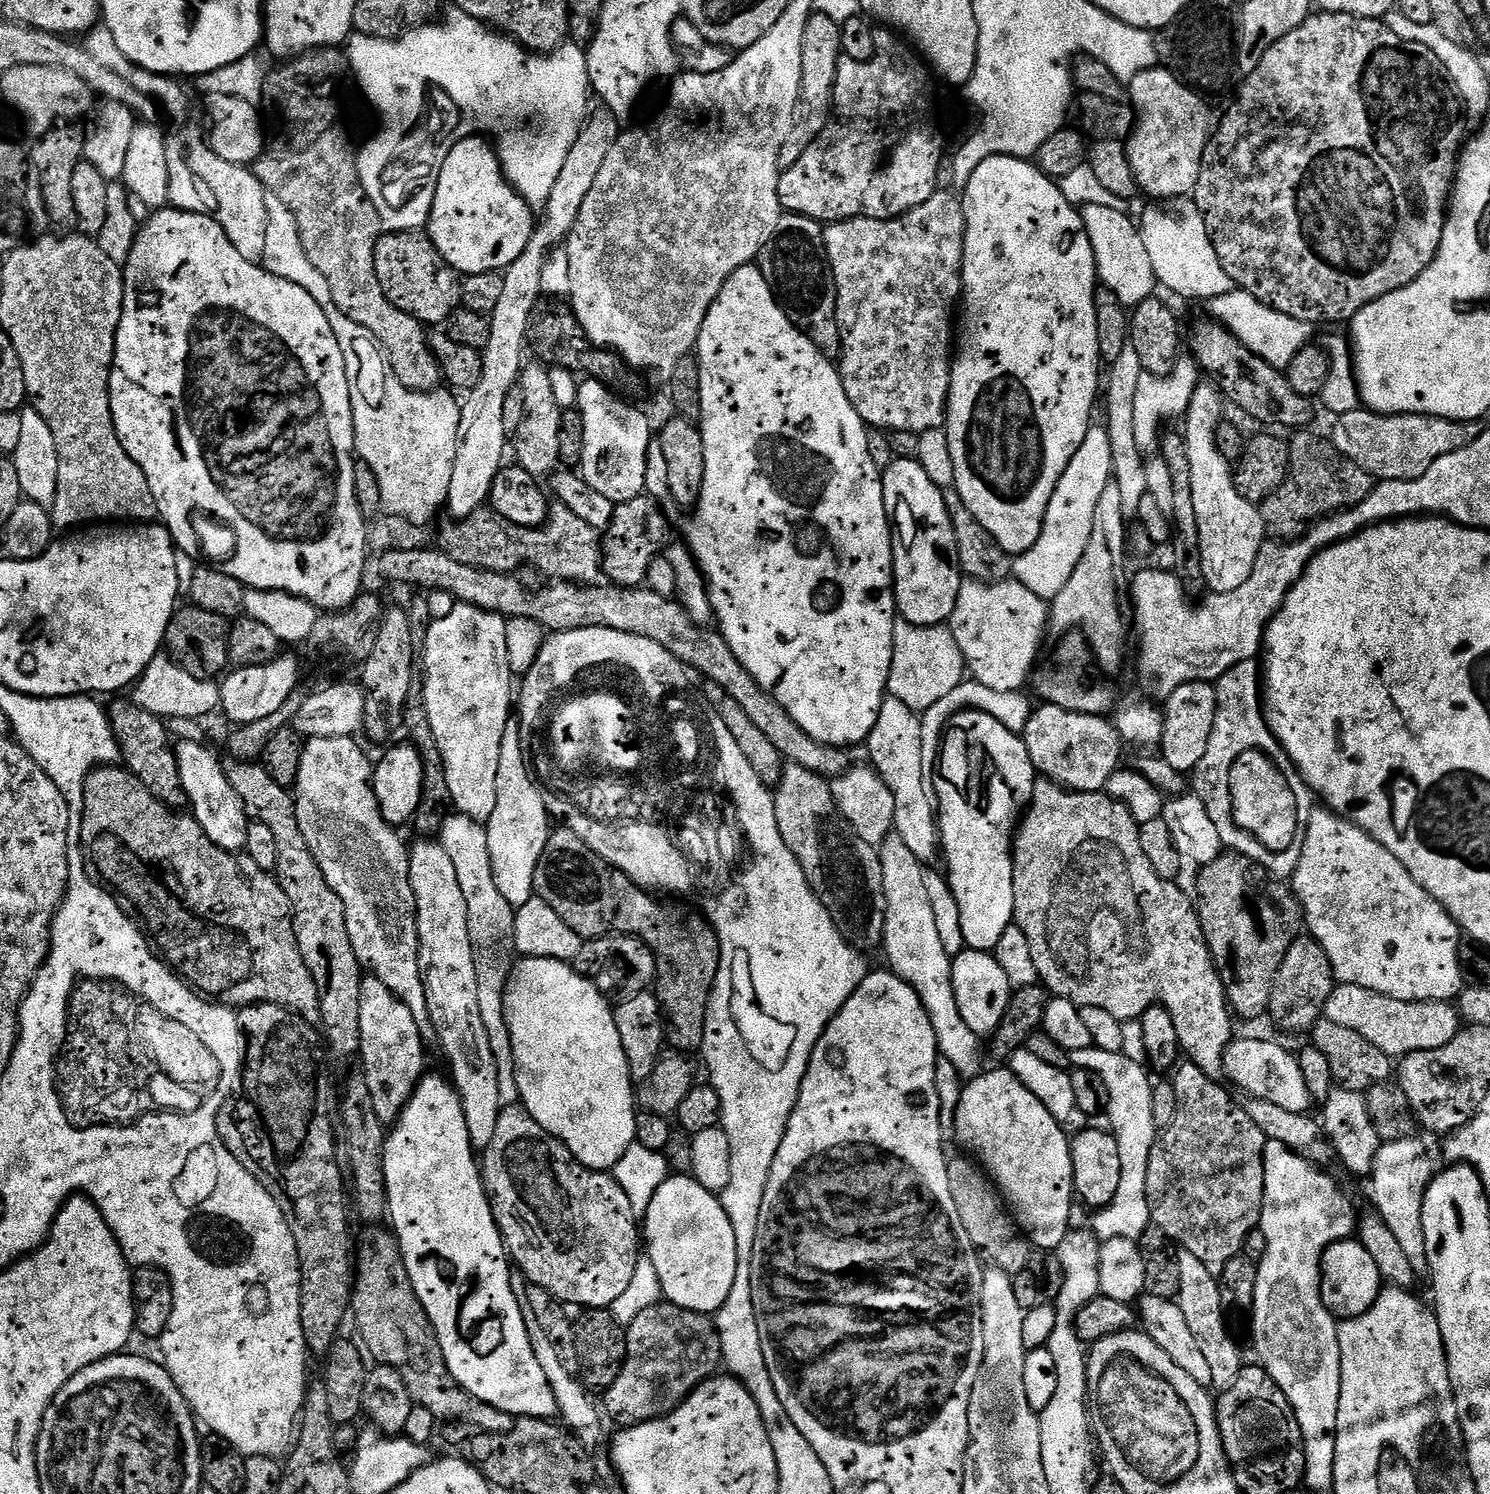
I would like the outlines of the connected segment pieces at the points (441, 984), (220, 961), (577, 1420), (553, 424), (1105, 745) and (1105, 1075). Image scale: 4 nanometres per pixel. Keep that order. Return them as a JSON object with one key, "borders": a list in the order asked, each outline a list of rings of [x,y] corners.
{"borders":[[[[432,838],[417,839],[417,844],[414,843],[410,848],[408,861],[410,862],[410,884],[414,890],[416,898],[416,921],[418,922],[419,938],[420,938],[420,969],[424,971],[424,985],[426,986],[426,1000],[428,1009],[430,1010],[430,1018],[435,1036],[440,1038],[440,1044],[444,1047],[452,1062],[452,1072],[450,1071],[450,1079],[456,1086],[456,1092],[460,1095],[462,1102],[462,1110],[466,1114],[466,1130],[470,1130],[470,1142],[473,1149],[477,1153],[483,1154],[484,1151],[494,1142],[494,1130],[498,1127],[498,1118],[500,1117],[500,1100],[499,1100],[499,1084],[498,1084],[498,1066],[495,1062],[495,1056],[490,1046],[490,1038],[487,1036],[485,1023],[482,1022],[481,1007],[478,1002],[478,974],[476,973],[476,955],[477,950],[472,945],[470,938],[470,928],[468,922],[468,903],[462,894],[462,886],[458,884],[458,874],[454,870],[454,862],[450,858],[450,854],[446,854],[443,844]]],[[[98,766],[93,769],[84,783],[84,806],[82,815],[78,820],[78,843],[84,850],[84,865],[88,867],[88,876],[93,885],[99,886],[105,892],[116,897],[125,912],[131,914],[142,925],[143,931],[150,937],[155,951],[161,960],[191,987],[195,988],[201,996],[224,1005],[226,1008],[239,1010],[248,1008],[252,1004],[277,1004],[283,1008],[289,1008],[296,1012],[304,1020],[316,1022],[320,1017],[320,994],[318,986],[302,956],[302,950],[298,944],[298,938],[294,934],[294,922],[292,921],[292,907],[290,898],[282,890],[280,881],[271,872],[263,872],[246,854],[233,854],[225,848],[219,848],[210,838],[206,838],[206,830],[196,820],[195,816],[185,814],[183,811],[173,810],[167,804],[162,803],[133,772],[124,766]]],[[[519,1270],[513,1271],[512,1289],[520,1303],[522,1318],[526,1322],[526,1330],[530,1334],[530,1346],[534,1346],[534,1358],[538,1358],[538,1363],[541,1364],[542,1371],[546,1374],[546,1382],[556,1398],[556,1407],[562,1416],[564,1414],[564,1418],[569,1424],[567,1424],[567,1427],[574,1433],[575,1439],[579,1441],[584,1451],[591,1456],[595,1475],[597,1477],[608,1475],[611,1477],[614,1469],[612,1467],[610,1448],[606,1443],[606,1436],[604,1440],[605,1421],[602,1419],[601,1409],[598,1407],[597,1401],[595,1404],[591,1400],[593,1397],[590,1395],[589,1389],[584,1387],[583,1383],[578,1379],[577,1373],[566,1370],[566,1366],[562,1366],[562,1358],[558,1358],[558,1350],[550,1343],[546,1330],[542,1330],[542,1322],[538,1322],[538,1314],[534,1314],[534,1309],[530,1306],[529,1287],[530,1285],[525,1280],[523,1272]]],[[[529,363],[521,371],[518,387],[526,398],[526,418],[522,418],[522,426],[516,432],[515,463],[522,470],[537,478],[551,477],[561,467],[560,451],[558,450],[558,434],[562,430],[564,412],[554,398],[554,386],[550,386],[550,371],[539,363]]],[[[1041,703],[1029,718],[1022,739],[1037,773],[1072,792],[1105,791],[1122,764],[1120,731],[1104,716],[1068,712],[1062,706]]],[[[1095,1046],[1069,1053],[1072,1068],[1090,1070],[1106,1082],[1110,1090],[1110,1106],[1106,1113],[1112,1137],[1118,1142],[1118,1159],[1122,1161],[1122,1178],[1114,1202],[1099,1209],[1090,1225],[1097,1240],[1130,1238],[1139,1241],[1140,1235],[1152,1224],[1150,1202],[1146,1198],[1146,1169],[1150,1166],[1150,1150],[1156,1145],[1158,1129],[1150,1107],[1153,1081],[1148,1080],[1149,1069],[1143,1063],[1131,1061],[1123,1052],[1111,1052]]]]}

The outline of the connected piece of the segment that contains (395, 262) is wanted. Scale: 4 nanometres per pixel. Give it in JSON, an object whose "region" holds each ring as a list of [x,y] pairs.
{"region":[[[385,231],[374,250],[374,270],[378,274],[378,282],[382,282],[386,298],[390,298],[398,310],[410,314],[425,326],[447,325],[456,309],[461,307],[461,273],[450,267],[423,231]]]}

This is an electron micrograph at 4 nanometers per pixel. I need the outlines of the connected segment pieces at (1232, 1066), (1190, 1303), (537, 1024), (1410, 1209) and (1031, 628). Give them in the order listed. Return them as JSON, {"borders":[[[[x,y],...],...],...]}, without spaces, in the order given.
{"borders":[[[[1233,1039],[1226,1051],[1224,1051],[1224,1076],[1232,1079],[1242,1091],[1253,1100],[1265,1100],[1274,1106],[1282,1106],[1287,1112],[1309,1111],[1308,1107],[1314,1104],[1310,1090],[1306,1086],[1306,1078],[1302,1078],[1300,1061],[1295,1055],[1292,1056],[1280,1044],[1271,1044],[1268,1040],[1240,1040]]],[[[1186,1251],[1180,1252],[1178,1270],[1182,1270],[1178,1303],[1186,1318],[1186,1323],[1190,1325],[1194,1339],[1198,1341],[1198,1346],[1202,1349],[1203,1356],[1206,1357],[1206,1363],[1210,1366],[1211,1387],[1216,1388],[1217,1393],[1230,1390],[1230,1386],[1234,1386],[1238,1378],[1242,1361],[1240,1361],[1240,1348],[1232,1341],[1232,1336],[1228,1333],[1227,1326],[1224,1325],[1226,1313],[1220,1293],[1219,1279],[1212,1276],[1210,1270],[1206,1270],[1206,1266],[1202,1266],[1198,1258],[1194,1258],[1194,1254]]],[[[525,956],[515,961],[511,969],[510,983],[507,986],[507,995],[505,996],[505,1006],[507,1008],[507,1018],[509,1031],[512,1034],[514,1056],[516,1058],[517,1082],[520,1091],[522,1106],[554,1138],[568,1147],[570,1154],[582,1162],[582,1166],[594,1169],[595,1172],[608,1172],[615,1169],[616,1163],[630,1150],[630,1146],[636,1143],[636,1117],[638,1115],[638,1096],[632,1087],[634,1081],[630,1074],[630,1066],[626,1058],[626,1050],[622,1046],[620,1031],[616,1025],[616,1014],[609,997],[603,991],[595,988],[593,981],[589,977],[583,976],[581,972],[576,971],[575,967],[567,960],[555,960],[554,958],[538,958],[537,956]]],[[[1415,1135],[1404,1140],[1390,1140],[1381,1143],[1378,1154],[1374,1158],[1372,1175],[1372,1204],[1375,1215],[1390,1226],[1394,1239],[1402,1246],[1402,1250],[1410,1257],[1410,1266],[1414,1266],[1417,1274],[1428,1271],[1426,1262],[1426,1230],[1422,1230],[1422,1202],[1426,1198],[1426,1190],[1434,1175],[1432,1156],[1422,1141]]],[[[1014,578],[997,584],[965,579],[958,590],[958,602],[954,606],[954,614],[948,619],[947,627],[951,628],[954,640],[962,650],[971,679],[977,680],[988,689],[1019,692],[1025,687],[1023,684],[1027,682],[1028,675],[1030,680],[1037,667],[1036,655],[1040,652],[1044,631],[1047,633],[1050,628],[1050,604],[1034,594],[1034,590],[1026,590],[1026,586],[1022,586]]]]}

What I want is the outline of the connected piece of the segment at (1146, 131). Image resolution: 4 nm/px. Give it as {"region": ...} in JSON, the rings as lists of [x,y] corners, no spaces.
{"region":[[[1162,66],[1147,68],[1140,71],[1128,82],[1129,103],[1136,113],[1136,123],[1131,135],[1125,141],[1127,161],[1134,171],[1135,182],[1139,191],[1158,198],[1160,202],[1168,202],[1170,198],[1191,195],[1201,176],[1201,162],[1205,146],[1211,140],[1212,121],[1205,103],[1207,101],[1191,88],[1186,87],[1180,80],[1174,78]]]}

